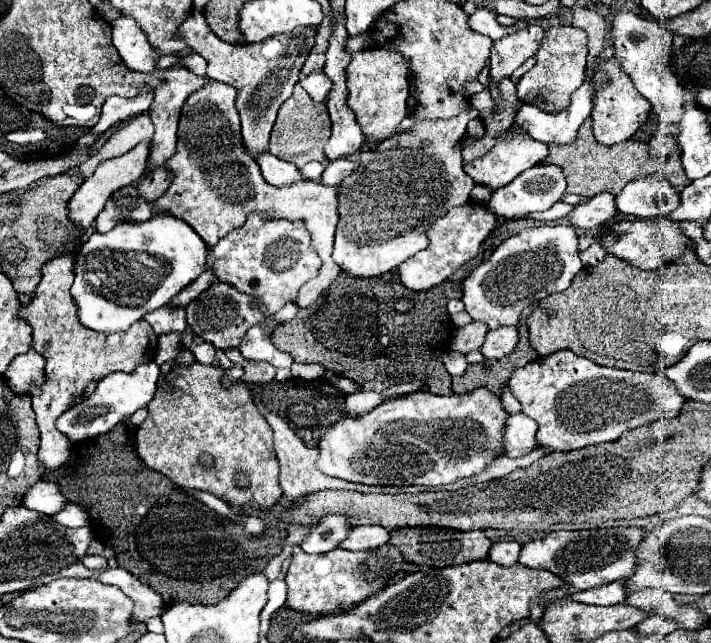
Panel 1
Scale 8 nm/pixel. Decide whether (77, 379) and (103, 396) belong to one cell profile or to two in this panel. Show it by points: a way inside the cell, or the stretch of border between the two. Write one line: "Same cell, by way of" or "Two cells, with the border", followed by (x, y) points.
Two cells, with the border (96, 383), (100, 382), (106, 375), (110, 375), (110, 373), (118, 371), (123, 371), (127, 374), (133, 373), (139, 366), (154, 360)

